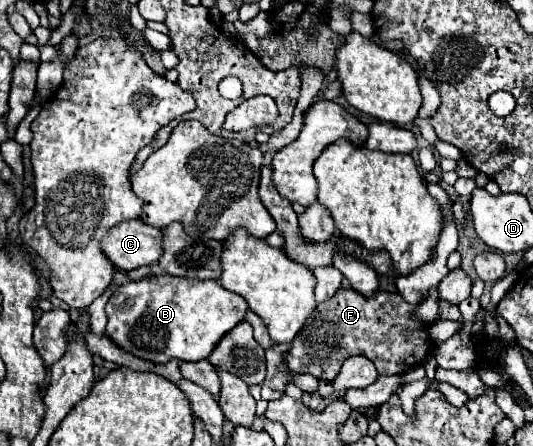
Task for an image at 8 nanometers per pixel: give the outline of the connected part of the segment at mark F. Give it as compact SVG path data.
M338 289L336 295L324 303L318 303L314 313L308 317L304 327L298 331L298 335L292 341L292 347L286 355L286 365L294 373L308 373L322 381L332 381L342 363L352 355L364 355L368 357L380 375L402 375L414 365L420 365L424 355L428 355L434 347L434 343L428 337L430 325L424 327L424 323L416 317L416 305L410 305L402 299L402 295L396 293L382 293L380 289L372 293L370 297L354 291L354 289Z

